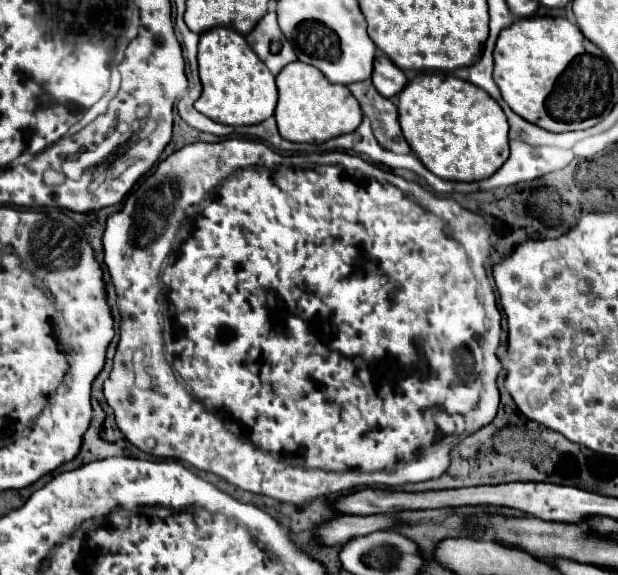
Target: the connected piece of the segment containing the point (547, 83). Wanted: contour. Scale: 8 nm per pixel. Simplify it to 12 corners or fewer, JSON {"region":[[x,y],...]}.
{"region":[[565,17],[499,33],[493,81],[537,123],[585,35]]}

